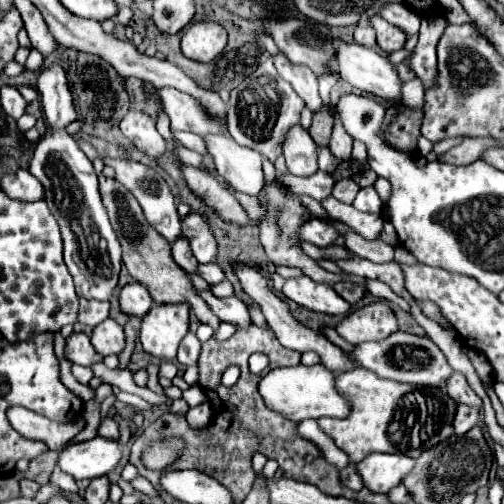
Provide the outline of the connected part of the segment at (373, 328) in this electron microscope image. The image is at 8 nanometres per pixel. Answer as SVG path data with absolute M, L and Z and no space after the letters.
M374 302L362 306L348 314L338 326L336 332L350 344L360 344L368 340L382 340L388 334L398 330L396 316L386 306L386 302Z

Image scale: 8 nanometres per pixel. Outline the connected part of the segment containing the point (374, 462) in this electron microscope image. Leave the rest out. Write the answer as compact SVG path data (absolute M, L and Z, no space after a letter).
M370 454L358 462L356 468L362 474L364 486L372 492L388 494L392 488L402 484L404 476L414 468L416 460L400 454Z

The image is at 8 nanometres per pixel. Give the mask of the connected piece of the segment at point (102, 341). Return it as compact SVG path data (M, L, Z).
M108 318L106 322L98 324L92 332L92 346L94 350L100 354L100 356L108 356L108 354L120 354L126 346L126 340L124 340L124 328Z

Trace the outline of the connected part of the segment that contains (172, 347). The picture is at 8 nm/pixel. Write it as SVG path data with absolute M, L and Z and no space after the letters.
M154 304L152 310L142 318L140 344L142 344L144 352L172 362L176 358L178 344L182 342L182 338L188 332L188 314L190 314L190 308L186 304Z

